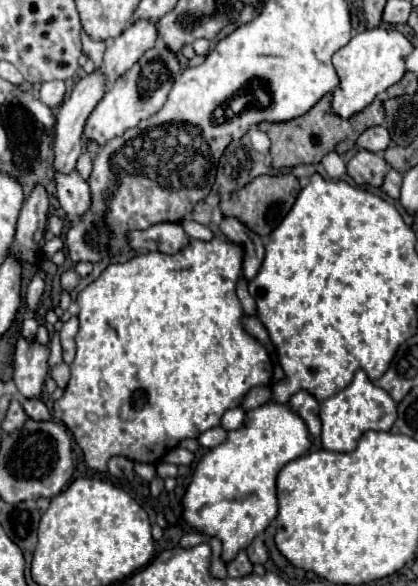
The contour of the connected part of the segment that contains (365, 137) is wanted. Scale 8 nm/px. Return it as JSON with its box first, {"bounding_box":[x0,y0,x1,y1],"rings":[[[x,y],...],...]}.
{"bounding_box":[358,126,390,152],"rings":[[[372,126],[360,134],[358,146],[370,152],[384,152],[390,146],[390,134],[384,126]]]}

